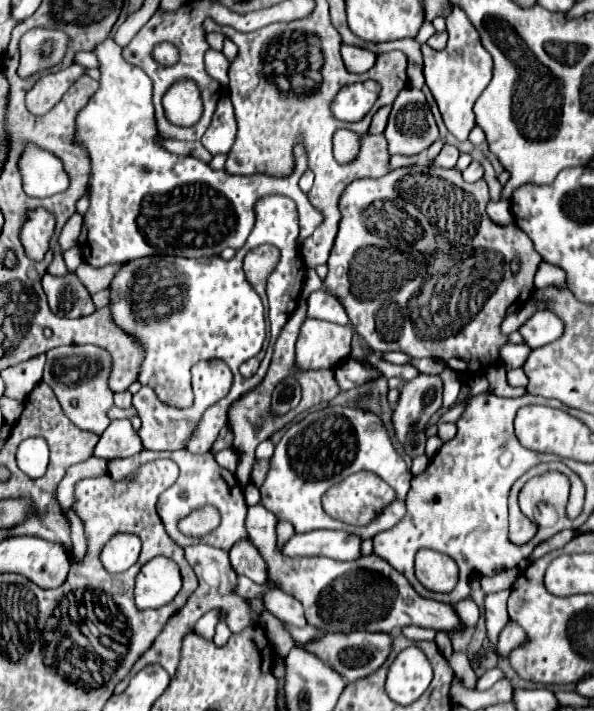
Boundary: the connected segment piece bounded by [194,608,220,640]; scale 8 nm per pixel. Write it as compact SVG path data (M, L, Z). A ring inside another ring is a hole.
M216 608L216 610L206 612L206 614L198 620L196 626L194 626L194 630L196 630L200 636L212 640L212 636L214 636L214 628L216 628L218 622L220 622L220 612L218 612L218 608Z

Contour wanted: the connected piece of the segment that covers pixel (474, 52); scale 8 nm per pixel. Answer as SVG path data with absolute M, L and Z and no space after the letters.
M454 6L452 16L448 16L446 20L446 26L448 26L450 40L444 50L422 46L424 78L426 78L426 86L430 88L440 108L440 114L448 132L454 134L458 140L468 140L468 134L476 124L474 110L472 110L474 102L478 100L478 96L484 92L484 88L490 84L490 78L492 78L492 58L480 44L478 32L472 28L468 16L464 16L460 8Z

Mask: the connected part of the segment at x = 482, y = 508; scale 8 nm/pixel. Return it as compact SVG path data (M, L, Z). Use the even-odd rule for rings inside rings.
M490 392L480 394L470 400L464 416L456 422L458 434L454 440L444 442L438 454L432 458L428 468L414 476L408 492L408 512L400 524L382 532L374 538L376 554L388 560L398 572L412 580L414 590L424 598L434 598L440 602L458 602L470 592L470 574L494 576L502 570L516 568L524 560L534 544L526 542L516 546L508 540L508 492L510 486L526 474L532 466L542 462L552 462L556 456L542 452L532 452L524 448L514 433L516 412L522 406L542 404L550 408L564 408L558 400L524 394L518 398L500 398ZM420 548L430 548L444 552L458 564L460 576L452 592L438 594L426 590L414 576L414 556Z

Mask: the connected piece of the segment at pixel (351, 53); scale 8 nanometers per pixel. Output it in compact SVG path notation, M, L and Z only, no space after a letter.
M342 44L340 54L342 54L344 66L348 68L348 72L354 72L354 74L368 72L376 62L376 54L374 52L366 50L366 48L358 48L358 46Z

